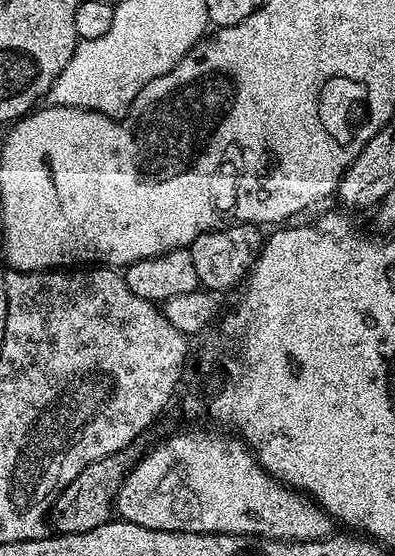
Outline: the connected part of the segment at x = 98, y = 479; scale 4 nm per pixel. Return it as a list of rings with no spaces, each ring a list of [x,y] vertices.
[[[134,446],[124,448],[121,452],[100,458],[84,470],[80,470],[80,474],[76,474],[76,478],[72,478],[68,486],[64,486],[64,490],[50,505],[49,527],[58,534],[80,534],[96,530],[96,526],[109,522],[116,508],[122,479],[140,459],[140,452],[136,449]]]

